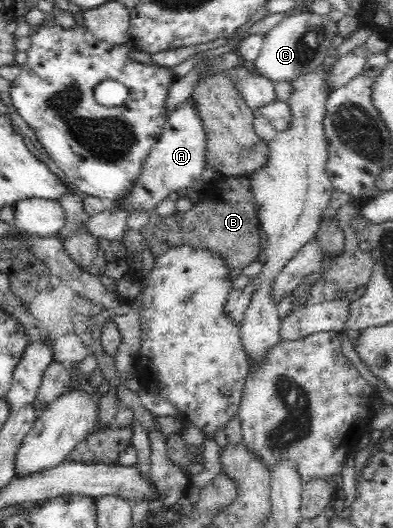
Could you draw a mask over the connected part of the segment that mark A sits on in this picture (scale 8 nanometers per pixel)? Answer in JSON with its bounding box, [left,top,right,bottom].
[124,97,208,216]

